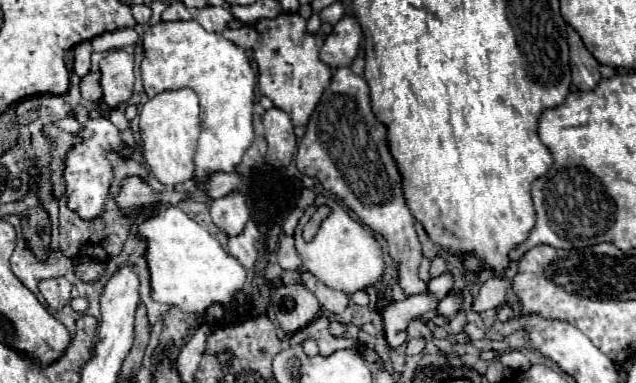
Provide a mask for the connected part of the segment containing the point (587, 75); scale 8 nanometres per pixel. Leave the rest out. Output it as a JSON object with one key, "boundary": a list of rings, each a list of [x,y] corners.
{"boundary":[[[568,27],[568,45],[570,45],[570,69],[572,83],[580,91],[592,91],[600,81],[600,63],[592,57],[592,53],[582,43],[580,35]]]}

